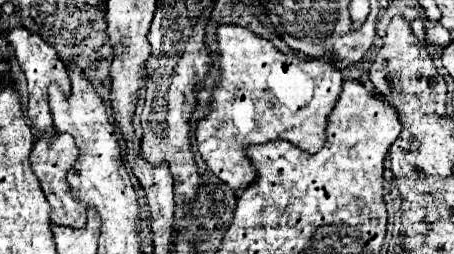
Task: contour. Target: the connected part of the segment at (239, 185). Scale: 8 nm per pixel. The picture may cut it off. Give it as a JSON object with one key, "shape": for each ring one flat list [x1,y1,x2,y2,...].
{"shape":[[220,24,216,44,220,82,212,90,208,116,196,122,198,152,208,170,232,190,242,190,256,178,244,152,248,144,284,138,306,148,306,152,320,150,326,118,342,92,340,68,328,56,298,58,282,54,268,40,236,24]]}

